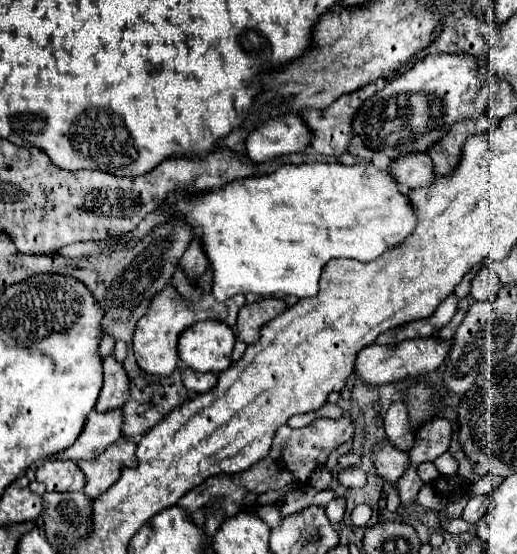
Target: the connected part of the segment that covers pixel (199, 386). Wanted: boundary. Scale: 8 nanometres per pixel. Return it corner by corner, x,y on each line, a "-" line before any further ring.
183,369
181,377
183,385
193,393
205,393
217,383
217,373
197,373
193,369

